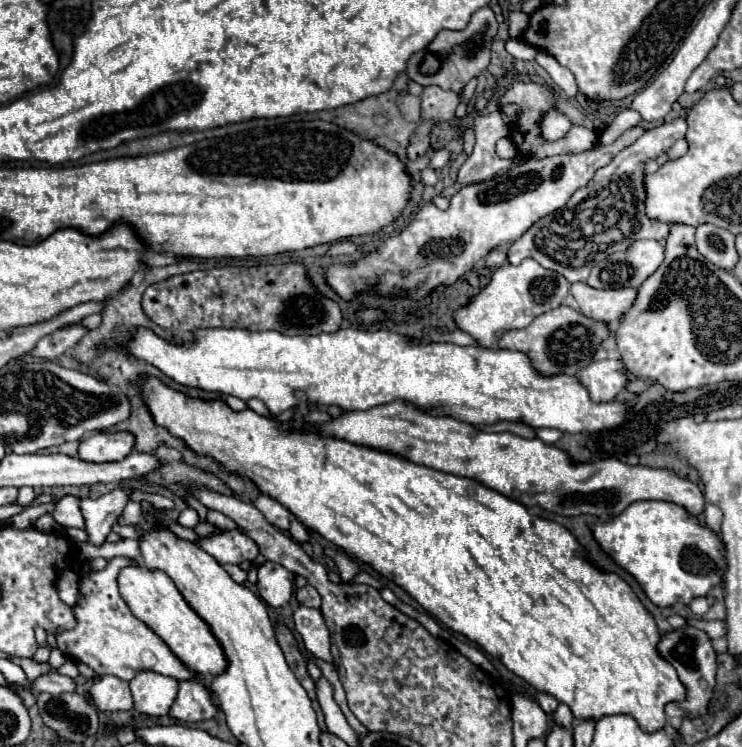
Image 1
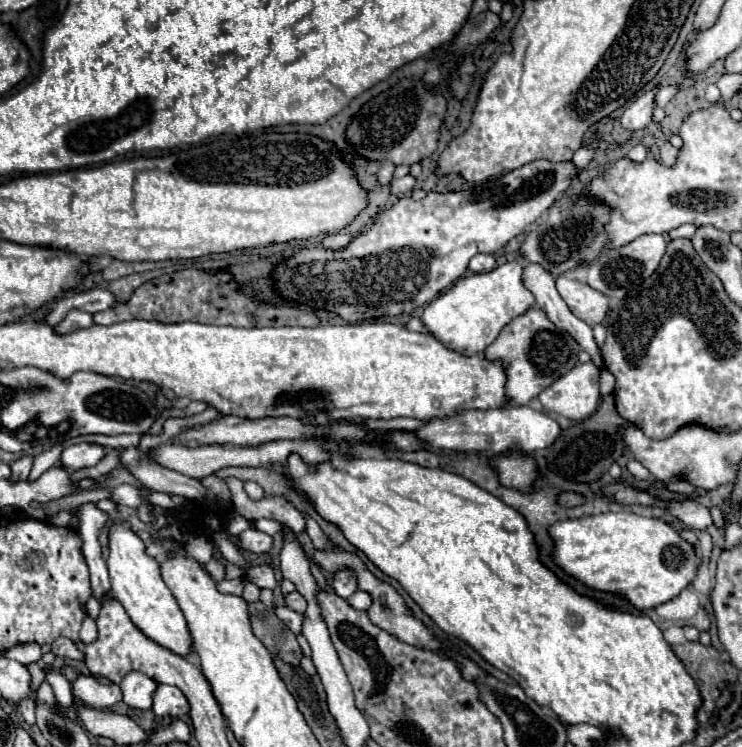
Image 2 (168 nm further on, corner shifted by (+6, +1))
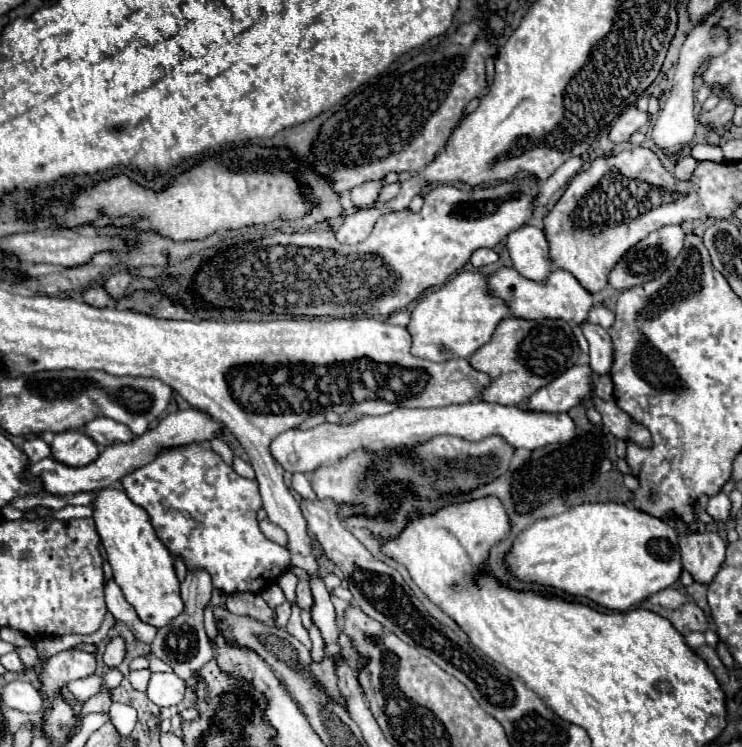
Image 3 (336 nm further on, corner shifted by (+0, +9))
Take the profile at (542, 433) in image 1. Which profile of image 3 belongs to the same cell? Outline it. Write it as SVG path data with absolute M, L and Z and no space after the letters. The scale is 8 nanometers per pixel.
M471 401L463 405L447 405L437 409L407 409L399 407L381 417L363 417L353 425L331 425L321 423L309 431L291 429L279 435L271 443L271 455L289 473L309 473L321 465L333 465L351 451L365 447L371 451L381 451L387 447L415 445L423 443L435 435L457 435L467 441L481 441L489 435L501 435L513 447L541 449L549 443L569 443L575 439L575 423L567 413L531 413L519 407L505 407L485 401Z

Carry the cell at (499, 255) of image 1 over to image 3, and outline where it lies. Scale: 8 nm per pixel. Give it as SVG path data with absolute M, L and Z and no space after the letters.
M477 249L473 255L471 255L471 265L475 269L483 267L483 265L489 265L489 263L495 263L499 257L493 249Z

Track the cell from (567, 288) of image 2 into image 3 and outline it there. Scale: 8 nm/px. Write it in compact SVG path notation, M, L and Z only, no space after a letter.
M499 267L495 273L487 275L487 289L491 295L499 297L505 301L509 315L519 317L519 319L563 319L567 323L583 323L587 319L589 309L595 305L593 295L587 293L579 281L563 271L563 269L553 269L551 275L543 283L535 283L523 275L519 275L513 267Z

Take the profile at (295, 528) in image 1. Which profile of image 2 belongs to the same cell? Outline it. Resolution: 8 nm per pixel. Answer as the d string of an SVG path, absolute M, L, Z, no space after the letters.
M260 519L256 521L256 529L271 536L271 534L280 532L282 526L278 521L272 519Z

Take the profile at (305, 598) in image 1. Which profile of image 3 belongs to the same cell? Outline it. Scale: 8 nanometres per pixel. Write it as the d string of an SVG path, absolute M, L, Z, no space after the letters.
M303 579L297 583L297 603L301 609L311 609L311 603L313 603L311 589L307 587L307 581L303 581Z

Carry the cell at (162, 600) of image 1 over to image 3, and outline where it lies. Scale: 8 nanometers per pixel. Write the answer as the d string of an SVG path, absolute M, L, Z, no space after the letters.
M101 489L93 499L93 521L107 551L107 561L113 569L115 583L125 593L125 599L135 607L137 615L153 625L165 627L175 615L183 611L179 595L179 579L173 569L173 557L155 535L151 519L143 507L131 503L123 489Z

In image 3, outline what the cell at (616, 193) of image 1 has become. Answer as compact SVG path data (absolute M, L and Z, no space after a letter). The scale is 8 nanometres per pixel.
M693 145L691 155L699 161L715 161L715 163L725 163L723 151L719 147L709 147L709 145Z

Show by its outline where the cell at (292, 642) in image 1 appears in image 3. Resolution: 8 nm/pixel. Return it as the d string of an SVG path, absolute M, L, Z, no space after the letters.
M235 593L229 595L225 601L225 607L231 613L237 615L251 615L267 625L275 625L273 621L273 611L269 609L269 605L263 601L263 597L259 593Z

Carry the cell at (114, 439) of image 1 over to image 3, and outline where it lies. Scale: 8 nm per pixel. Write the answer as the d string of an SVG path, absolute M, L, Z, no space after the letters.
M81 431L57 433L51 443L51 457L69 467L83 467L95 461L99 447L91 437Z

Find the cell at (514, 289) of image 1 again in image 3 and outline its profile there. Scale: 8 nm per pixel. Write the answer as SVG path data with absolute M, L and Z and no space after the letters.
M463 271L443 287L425 293L417 301L407 325L407 331L413 339L411 353L415 357L435 363L459 357L467 359L491 339L497 323L507 317L507 305L501 299L489 295L485 279L487 277L479 271Z

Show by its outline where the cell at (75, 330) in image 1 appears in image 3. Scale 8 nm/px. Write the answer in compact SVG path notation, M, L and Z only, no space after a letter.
M97 283L85 291L83 301L91 303L93 307L107 307L107 305L111 305L111 295L105 291L105 287L101 283Z

